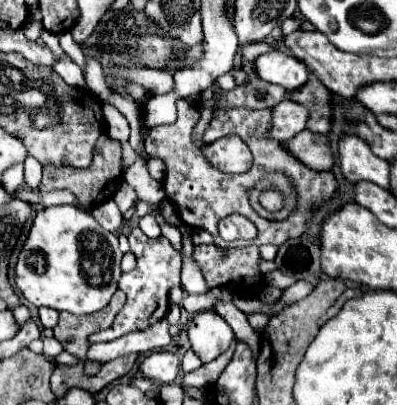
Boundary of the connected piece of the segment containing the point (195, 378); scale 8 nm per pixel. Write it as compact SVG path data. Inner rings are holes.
M236 341L232 343L232 347L226 353L222 353L212 363L202 365L196 371L182 373L182 387L210 387L210 385L214 385L214 379L218 379L218 373L222 373L222 367L226 367L226 361L230 361L230 353L234 353L234 345L236 345Z

